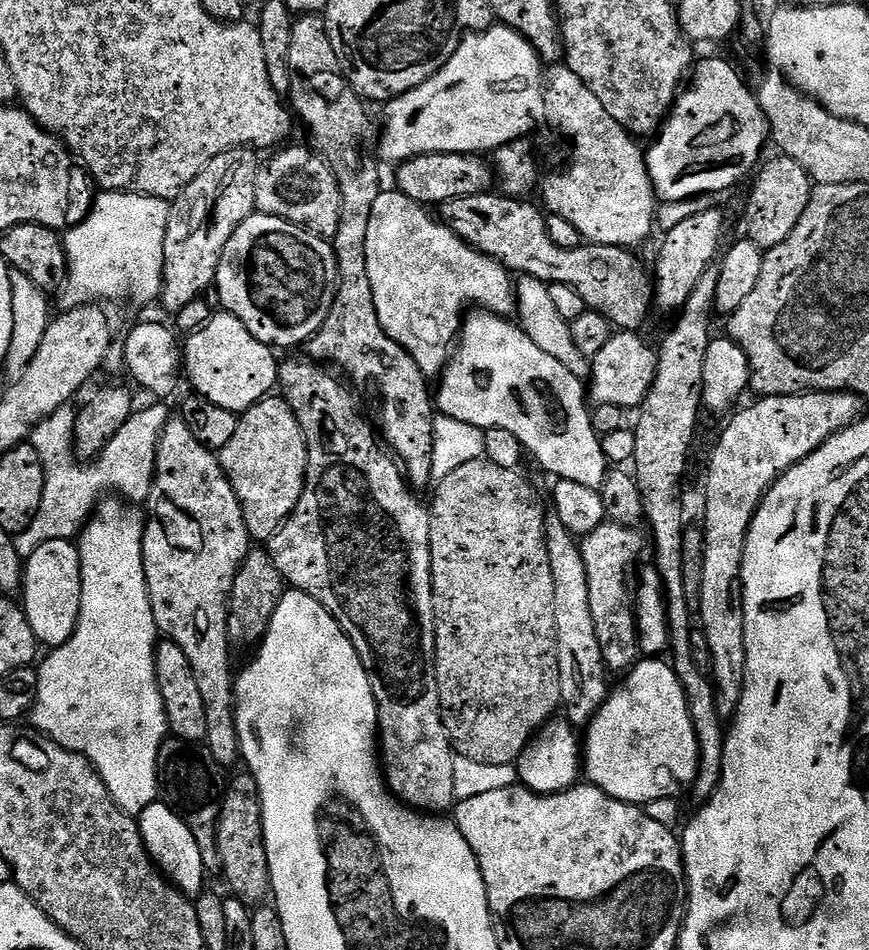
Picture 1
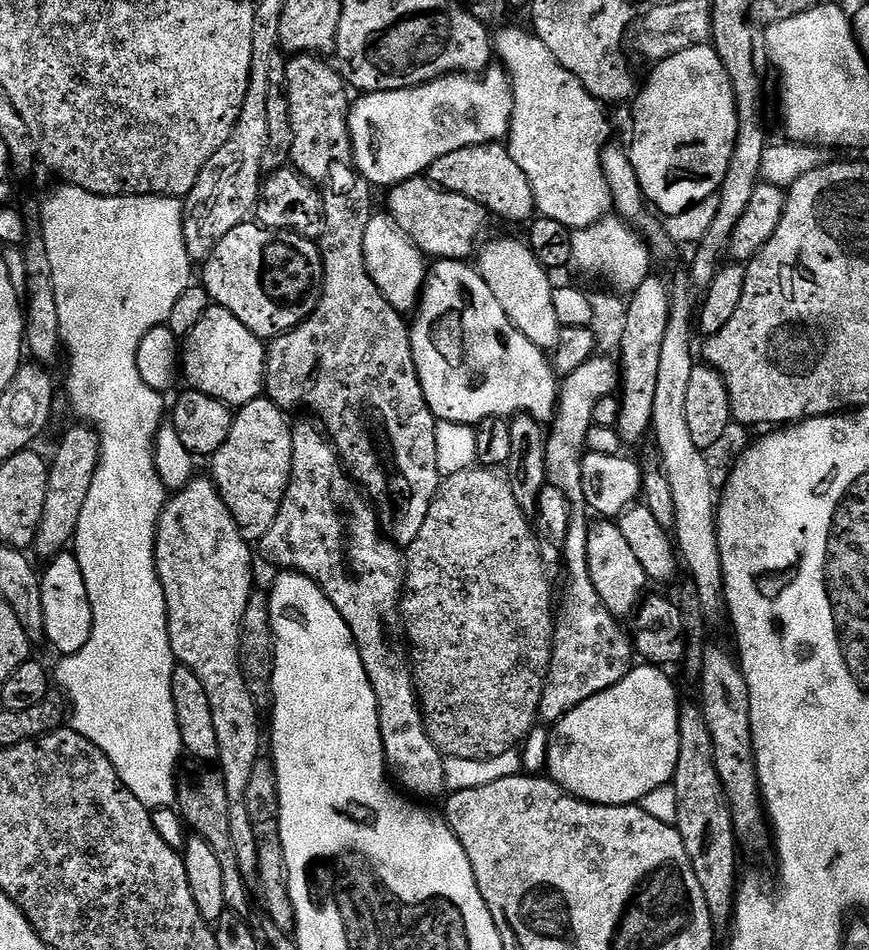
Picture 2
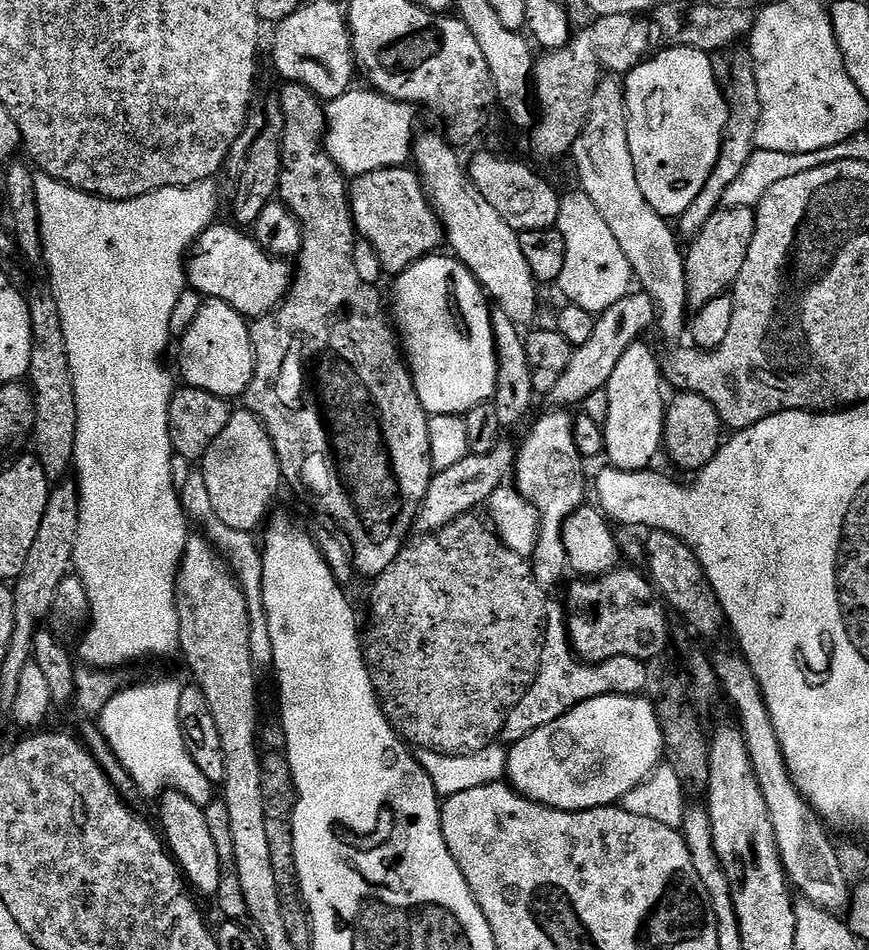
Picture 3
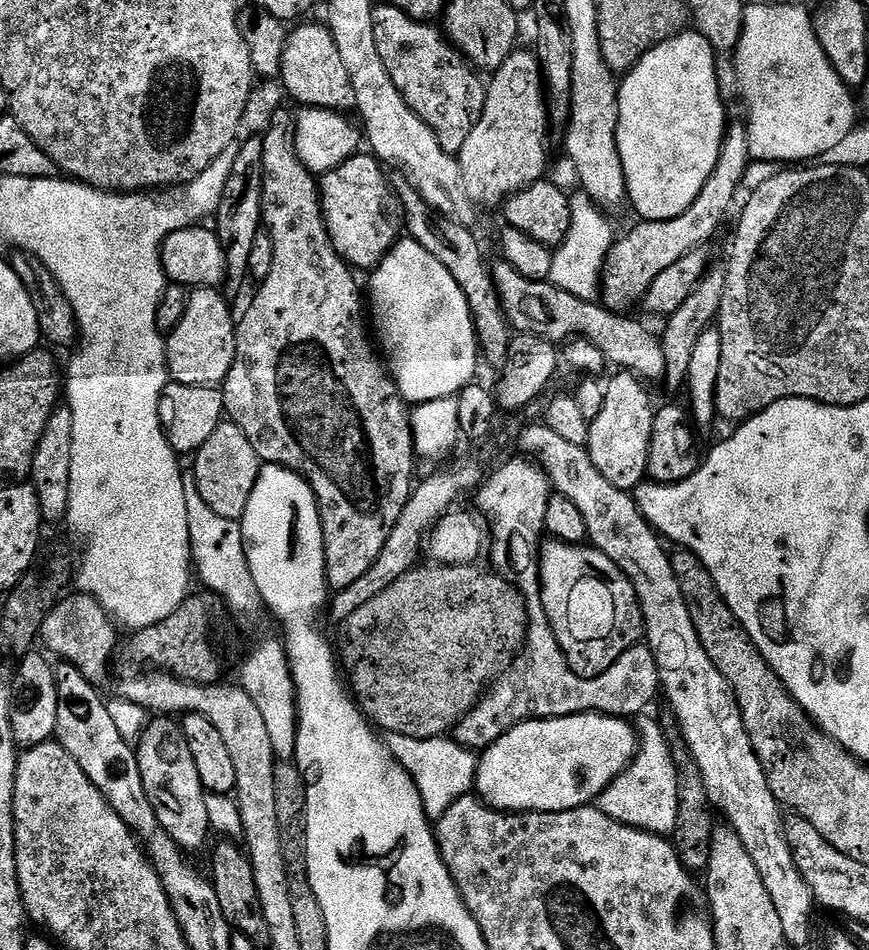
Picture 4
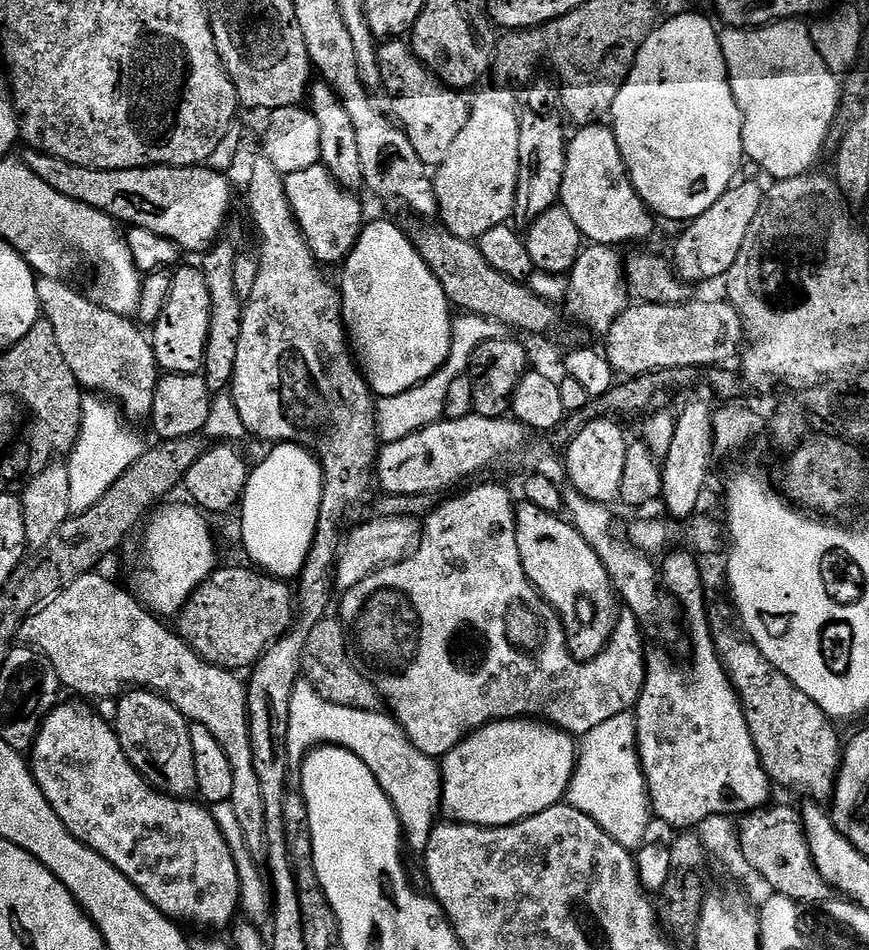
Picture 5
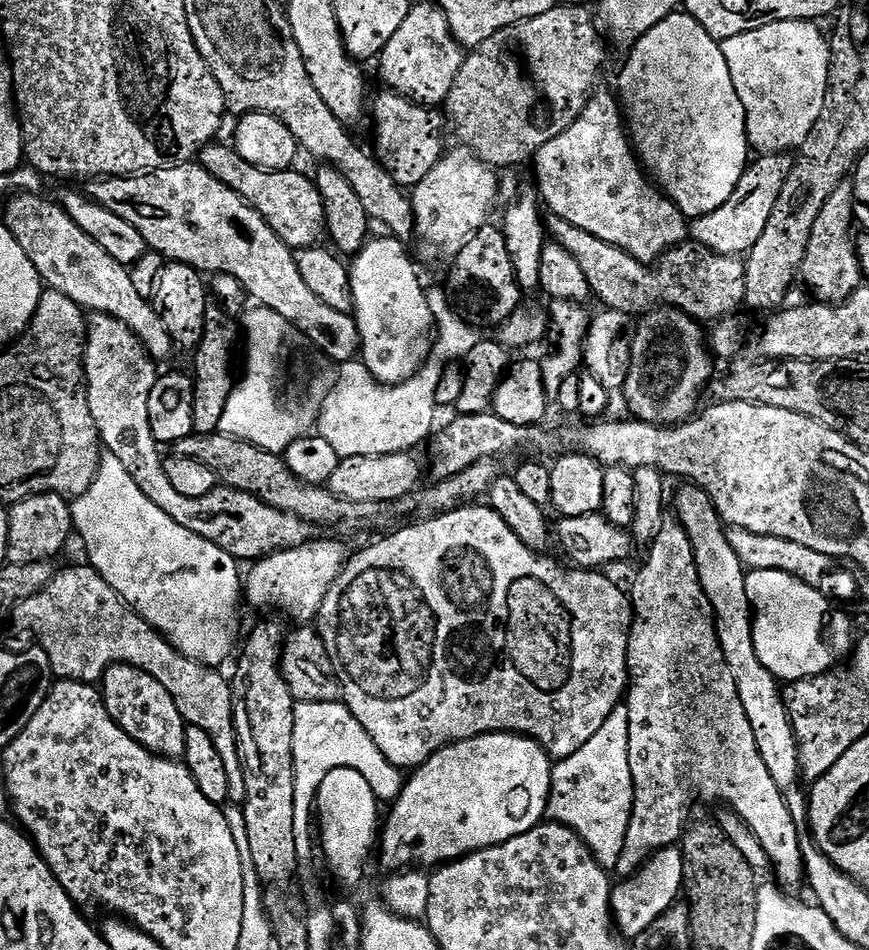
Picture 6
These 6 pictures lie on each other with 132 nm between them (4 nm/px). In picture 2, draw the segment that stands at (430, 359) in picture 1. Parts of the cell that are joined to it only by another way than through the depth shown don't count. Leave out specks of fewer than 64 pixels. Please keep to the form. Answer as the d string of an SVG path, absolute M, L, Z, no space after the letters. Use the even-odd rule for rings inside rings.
M373 215L370 226L366 226L364 261L370 278L374 278L374 286L378 286L382 298L386 298L386 302L390 302L394 310L408 314L419 305L424 282L428 279L429 265L426 263L424 253L419 252L412 239L400 231L391 216Z

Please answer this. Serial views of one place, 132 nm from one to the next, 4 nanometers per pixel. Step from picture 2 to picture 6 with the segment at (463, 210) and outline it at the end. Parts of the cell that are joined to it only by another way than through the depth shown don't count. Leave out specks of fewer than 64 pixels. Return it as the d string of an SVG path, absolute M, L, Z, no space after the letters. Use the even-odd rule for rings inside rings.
M219 142L205 144L198 153L198 160L205 170L218 178L218 182L230 186L230 190L237 192L251 208L258 210L270 230L274 230L274 234L278 234L278 238L282 238L288 248L310 248L319 241L316 239L325 231L324 207L322 194L318 194L316 181L311 175L303 176L297 170L271 172L250 166L246 158L236 153L235 147Z

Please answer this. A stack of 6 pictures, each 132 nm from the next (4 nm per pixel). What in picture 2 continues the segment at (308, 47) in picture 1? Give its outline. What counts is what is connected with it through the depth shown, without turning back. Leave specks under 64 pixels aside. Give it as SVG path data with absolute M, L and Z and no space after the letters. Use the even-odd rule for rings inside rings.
M296 54L286 63L286 86L288 87L288 101L290 102L290 130L292 131L292 159L290 164L300 175L305 176L314 185L317 192L320 193L320 200L324 204L324 233L318 241L320 257L324 263L324 294L316 304L314 311L298 327L286 334L275 337L267 345L264 386L267 399L272 400L278 407L285 410L309 408L317 416L315 419L322 425L323 431L326 433L332 447L336 450L336 455L340 457L345 472L363 489L372 507L376 509L376 518L380 521L380 531L393 544L407 546L412 544L414 538L418 538L418 534L422 531L422 526L426 523L426 514L430 514L430 506L434 502L436 492L442 483L442 477L438 470L438 446L434 442L438 421L426 402L426 394L422 390L422 382L418 378L418 370L414 366L409 321L405 319L401 312L394 310L394 306L390 306L390 302L386 302L386 298L382 298L378 286L374 286L374 278L370 278L370 274L366 270L364 239L366 238L366 226L370 226L374 215L374 209L372 209L372 192L374 192L374 188L373 185L369 184L365 176L362 176L360 171L356 169L352 159L352 139L348 133L350 92L344 83L344 77L331 63L328 65L328 62L327 59L318 56Z

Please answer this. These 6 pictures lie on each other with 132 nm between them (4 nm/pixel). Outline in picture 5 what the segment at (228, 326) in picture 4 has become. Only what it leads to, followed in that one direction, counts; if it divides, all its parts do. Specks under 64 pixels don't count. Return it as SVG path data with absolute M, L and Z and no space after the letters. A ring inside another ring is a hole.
M203 267L179 268L172 272L170 298L162 318L151 325L150 339L156 362L165 373L195 376L204 367L204 351L210 334L210 290L206 286Z

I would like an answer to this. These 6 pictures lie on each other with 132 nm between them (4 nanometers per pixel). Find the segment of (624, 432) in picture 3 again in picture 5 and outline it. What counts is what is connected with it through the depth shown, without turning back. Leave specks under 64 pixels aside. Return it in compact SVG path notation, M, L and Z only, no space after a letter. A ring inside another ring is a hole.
M595 418L585 428L581 427L576 435L571 437L566 455L566 476L571 487L587 498L598 504L615 505L620 500L620 490L622 488L622 469L626 467L626 456L628 454L629 437L624 437L624 432L612 418Z

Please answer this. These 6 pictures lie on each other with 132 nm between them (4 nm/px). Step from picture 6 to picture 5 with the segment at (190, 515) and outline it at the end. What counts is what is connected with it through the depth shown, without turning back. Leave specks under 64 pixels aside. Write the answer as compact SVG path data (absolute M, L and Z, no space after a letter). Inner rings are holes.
M55 275L40 276L36 282L38 302L43 319L54 326L58 350L66 358L66 366L74 374L81 389L99 394L115 402L129 421L147 421L154 406L154 390L160 381L162 369L156 362L152 341L144 336L135 319L114 314L97 304L91 295L83 296Z

